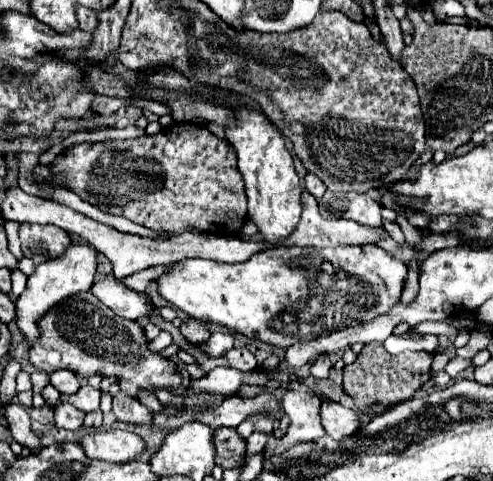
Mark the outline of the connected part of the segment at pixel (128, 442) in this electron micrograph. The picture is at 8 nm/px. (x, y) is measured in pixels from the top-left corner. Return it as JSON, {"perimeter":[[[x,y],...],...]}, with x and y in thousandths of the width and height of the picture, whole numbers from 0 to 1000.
{"perimeter":[[[247,890],[183,898],[162,915],[162,923],[170,927],[178,952],[231,965],[264,960],[296,936],[296,919],[280,902]]]}

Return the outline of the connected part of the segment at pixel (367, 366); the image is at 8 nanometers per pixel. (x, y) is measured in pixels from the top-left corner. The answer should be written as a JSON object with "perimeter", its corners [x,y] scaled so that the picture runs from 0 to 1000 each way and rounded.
{"perimeter":[[[751,711],[746,719],[734,723],[734,732],[726,736],[726,744],[710,757],[698,761],[698,811],[718,827],[718,836],[726,836],[726,852],[738,861],[767,861],[775,857],[779,844],[795,840],[795,836],[811,836],[811,832],[828,832],[836,827],[836,819],[876,786],[872,778],[872,757],[876,757],[876,736],[868,732],[815,732],[815,736],[787,736],[779,728],[779,719],[771,711]]]}

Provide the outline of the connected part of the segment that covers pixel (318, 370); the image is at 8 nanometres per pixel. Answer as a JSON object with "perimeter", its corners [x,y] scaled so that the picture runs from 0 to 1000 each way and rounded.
{"perimeter":[[[649,740],[637,748],[637,757],[629,761],[629,778],[637,786],[665,786],[665,769],[669,769],[669,748],[661,740]]]}

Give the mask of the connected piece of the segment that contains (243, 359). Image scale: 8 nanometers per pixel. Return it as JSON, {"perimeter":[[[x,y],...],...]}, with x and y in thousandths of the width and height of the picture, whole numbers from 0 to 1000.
{"perimeter":[[[471,723],[471,728],[462,728],[454,736],[454,744],[458,744],[467,765],[491,769],[491,773],[507,773],[507,769],[515,769],[523,761],[515,736],[503,723]]]}

